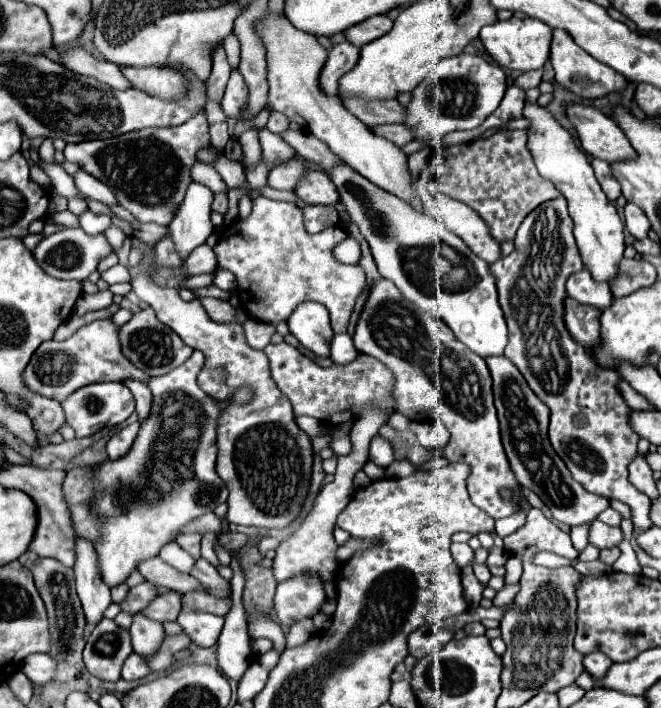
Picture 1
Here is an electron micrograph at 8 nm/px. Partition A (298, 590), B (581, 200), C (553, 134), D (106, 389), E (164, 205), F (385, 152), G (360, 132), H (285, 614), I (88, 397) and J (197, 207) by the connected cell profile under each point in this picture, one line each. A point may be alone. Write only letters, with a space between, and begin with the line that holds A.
A H
B C
D I
E
F G
J

